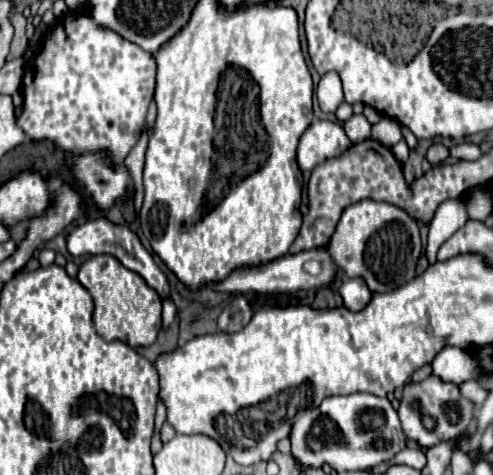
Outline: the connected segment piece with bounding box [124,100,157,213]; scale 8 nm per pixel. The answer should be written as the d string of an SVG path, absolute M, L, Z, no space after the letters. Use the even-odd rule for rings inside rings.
M152 100L146 117L146 127L143 130L137 144L133 147L133 149L124 160L124 164L128 169L133 181L133 186L135 190L133 202L137 213L140 212L144 199L143 168L145 162L145 153L153 125L156 120L156 115L156 104L155 101Z

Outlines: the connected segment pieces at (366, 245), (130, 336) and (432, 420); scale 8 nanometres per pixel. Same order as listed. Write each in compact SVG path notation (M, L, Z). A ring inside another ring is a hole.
M364 199L348 205L328 241L328 253L348 277L362 277L372 293L386 293L412 281L420 257L418 223L400 207Z
M94 255L82 263L78 281L90 291L94 299L94 329L106 341L120 339L130 347L138 345L152 345L156 335L162 327L162 301L160 295L146 285L146 281L126 269L116 257L112 255Z
M430 375L420 383L410 381L404 385L398 415L402 421L402 431L408 439L414 439L420 447L432 447L442 439L454 439L464 433L474 415L474 405L458 393L454 383L444 383L440 377ZM454 405L458 407L458 423L448 417L448 411L454 411Z

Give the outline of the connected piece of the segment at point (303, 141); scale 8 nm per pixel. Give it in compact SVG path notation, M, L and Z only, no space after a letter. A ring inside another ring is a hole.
M314 119L300 137L298 165L302 171L312 171L318 163L342 155L350 145L352 141L338 121Z

